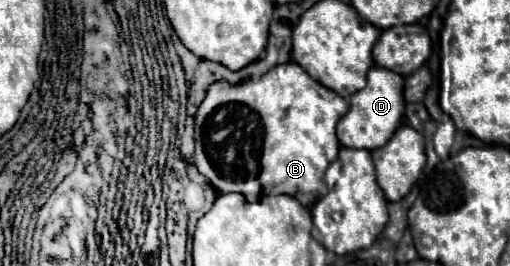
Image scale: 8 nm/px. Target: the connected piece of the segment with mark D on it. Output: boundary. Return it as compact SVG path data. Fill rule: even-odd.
M372 67L368 71L368 83L362 91L356 91L350 97L350 111L338 121L336 133L342 143L342 147L350 149L378 149L384 145L392 133L398 129L402 115L404 115L404 77L398 73L392 73L384 67Z

